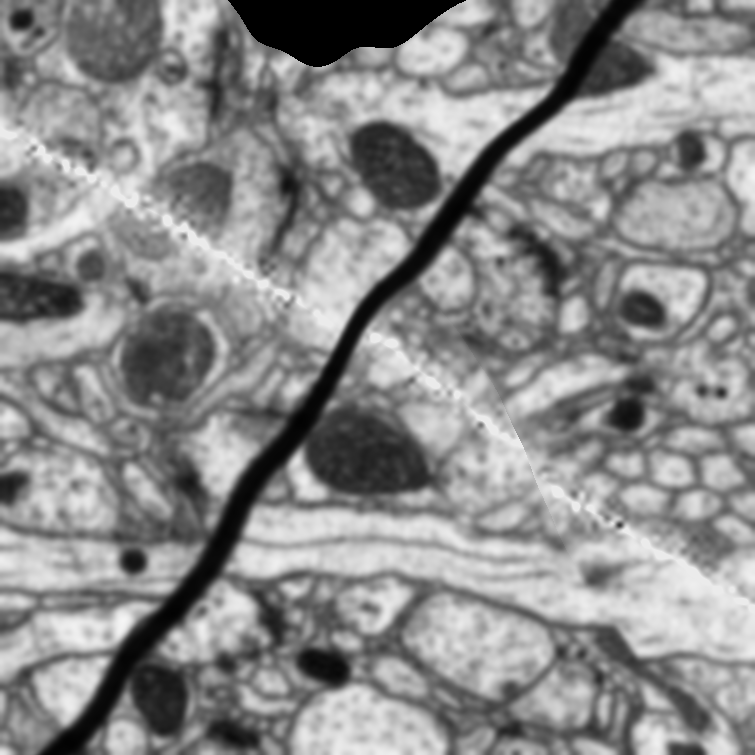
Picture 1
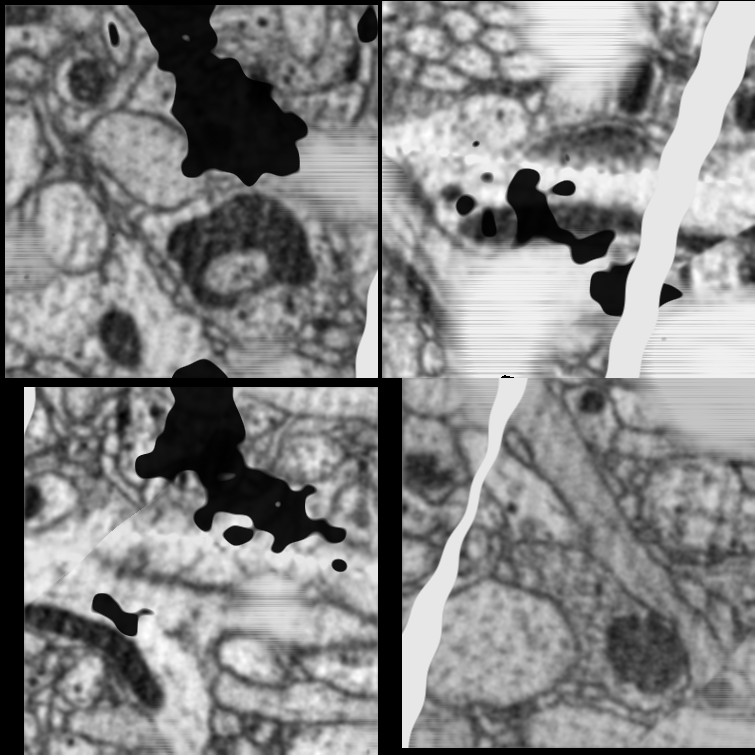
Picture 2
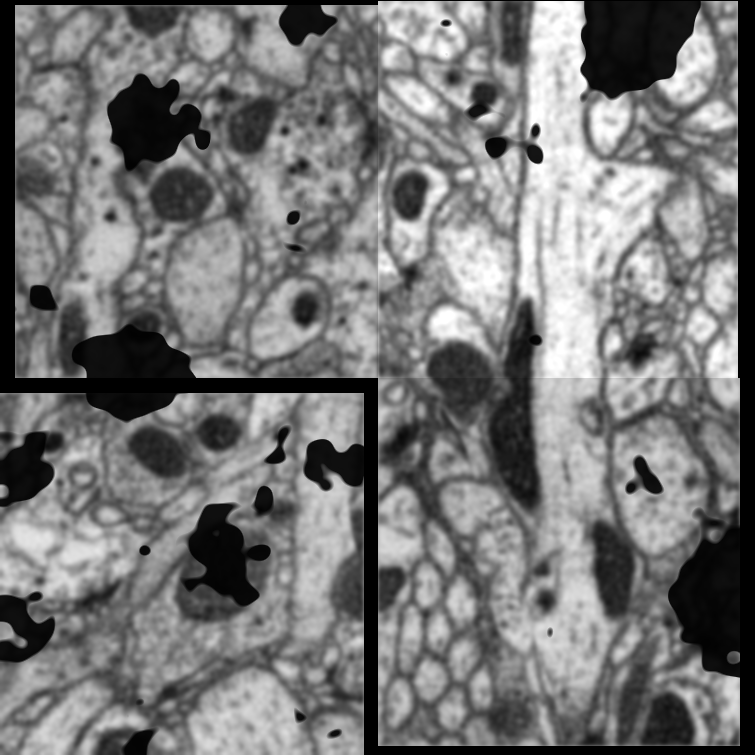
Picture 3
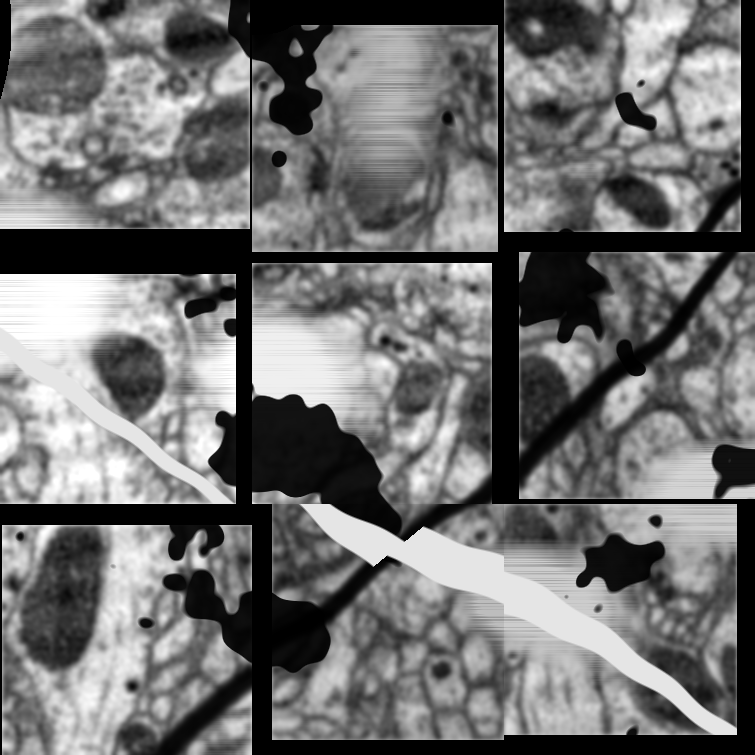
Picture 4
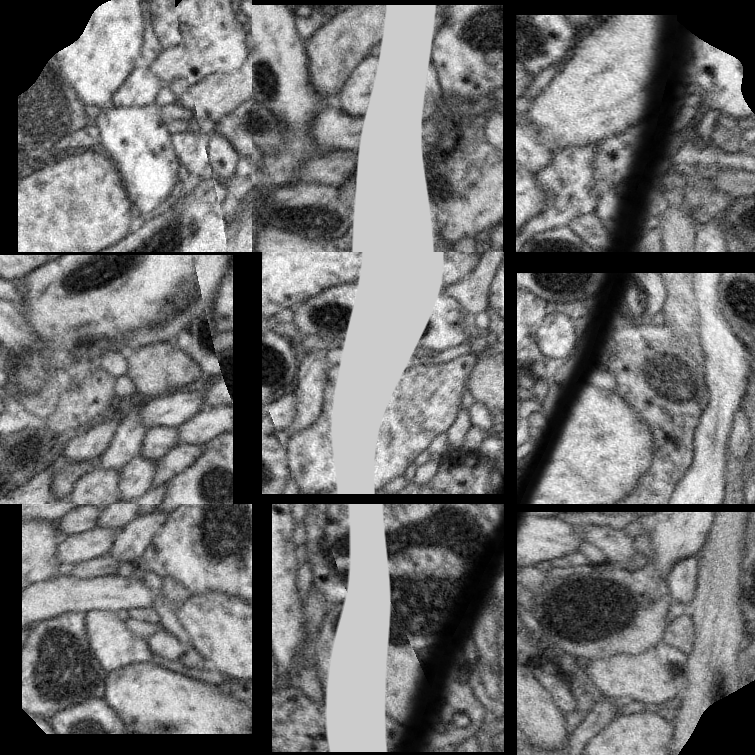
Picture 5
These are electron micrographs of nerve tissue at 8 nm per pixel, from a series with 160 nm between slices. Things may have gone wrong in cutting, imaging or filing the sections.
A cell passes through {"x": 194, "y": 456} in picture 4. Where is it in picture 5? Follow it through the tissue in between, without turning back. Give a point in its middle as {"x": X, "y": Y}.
{"x": 533, "y": 540}

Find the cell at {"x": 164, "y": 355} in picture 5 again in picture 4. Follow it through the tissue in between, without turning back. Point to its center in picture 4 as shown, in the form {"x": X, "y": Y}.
{"x": 471, "y": 477}

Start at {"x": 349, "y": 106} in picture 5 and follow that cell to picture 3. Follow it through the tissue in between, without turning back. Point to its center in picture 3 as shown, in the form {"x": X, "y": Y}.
{"x": 608, "y": 120}

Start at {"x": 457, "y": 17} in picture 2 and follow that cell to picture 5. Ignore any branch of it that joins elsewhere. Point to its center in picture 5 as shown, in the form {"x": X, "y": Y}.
{"x": 136, "y": 478}

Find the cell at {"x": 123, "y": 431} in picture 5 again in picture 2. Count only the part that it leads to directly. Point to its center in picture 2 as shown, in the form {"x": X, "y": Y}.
{"x": 470, "y": 58}

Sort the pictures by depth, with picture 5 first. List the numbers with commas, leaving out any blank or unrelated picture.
5, 2, 3, 1, 4

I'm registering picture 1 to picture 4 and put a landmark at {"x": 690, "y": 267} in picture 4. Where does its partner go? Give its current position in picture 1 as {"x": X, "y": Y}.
{"x": 214, "y": 608}

